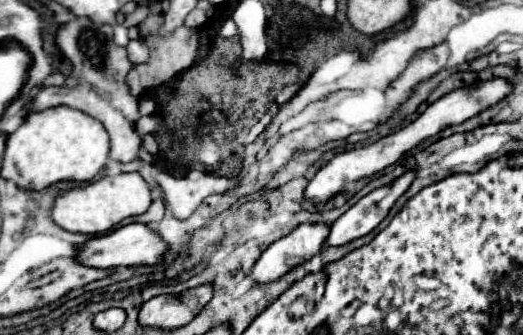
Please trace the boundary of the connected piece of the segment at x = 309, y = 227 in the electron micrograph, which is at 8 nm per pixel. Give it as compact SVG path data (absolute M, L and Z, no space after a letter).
M301 224L285 238L273 242L251 270L253 284L269 284L285 276L297 264L303 264L321 250L329 234L327 224Z

